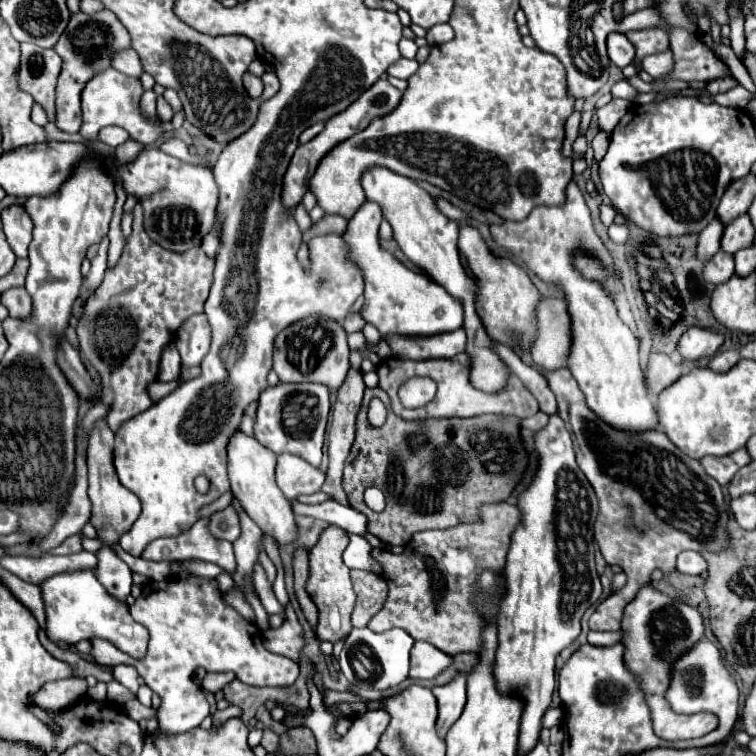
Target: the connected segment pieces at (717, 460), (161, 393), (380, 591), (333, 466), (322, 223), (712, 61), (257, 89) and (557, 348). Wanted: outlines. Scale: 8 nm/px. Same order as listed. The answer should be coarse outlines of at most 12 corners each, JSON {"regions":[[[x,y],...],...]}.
{"regions":[[[746,449],[726,457],[702,457],[700,463],[720,485],[730,483],[750,463]],[[154,381],[147,391],[154,402],[165,397],[179,385],[177,381]],[[352,569],[358,597],[354,627],[382,609],[388,587],[380,575]],[[350,367],[338,389],[328,431],[328,471],[322,485],[348,503],[342,467],[354,441],[364,393],[362,373]],[[328,215],[302,233],[302,241],[346,229],[342,215]],[[674,31],[674,69],[658,81],[698,83],[730,73],[696,35]],[[244,73],[244,87],[252,99],[262,95],[262,81]],[[542,297],[532,359],[566,367],[570,325],[566,299]]]}

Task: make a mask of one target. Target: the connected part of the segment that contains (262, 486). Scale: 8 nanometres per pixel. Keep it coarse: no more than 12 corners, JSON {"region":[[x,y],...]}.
{"region":[[236,431],[228,477],[246,513],[278,545],[296,539],[276,455]]}

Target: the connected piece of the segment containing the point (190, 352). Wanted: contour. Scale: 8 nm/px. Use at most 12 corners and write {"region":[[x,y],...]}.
{"region":[[206,315],[188,317],[174,342],[184,367],[200,365],[210,348]]}

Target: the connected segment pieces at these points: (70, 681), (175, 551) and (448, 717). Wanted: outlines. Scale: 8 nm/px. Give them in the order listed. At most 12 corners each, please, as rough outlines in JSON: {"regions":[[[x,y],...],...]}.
{"regions":[[[80,676],[47,682],[36,703],[48,709],[68,707],[84,697]],[[200,519],[186,533],[146,545],[150,561],[204,559],[236,571],[232,543]],[[466,675],[432,687],[440,707],[436,729],[446,735],[466,705]]]}

